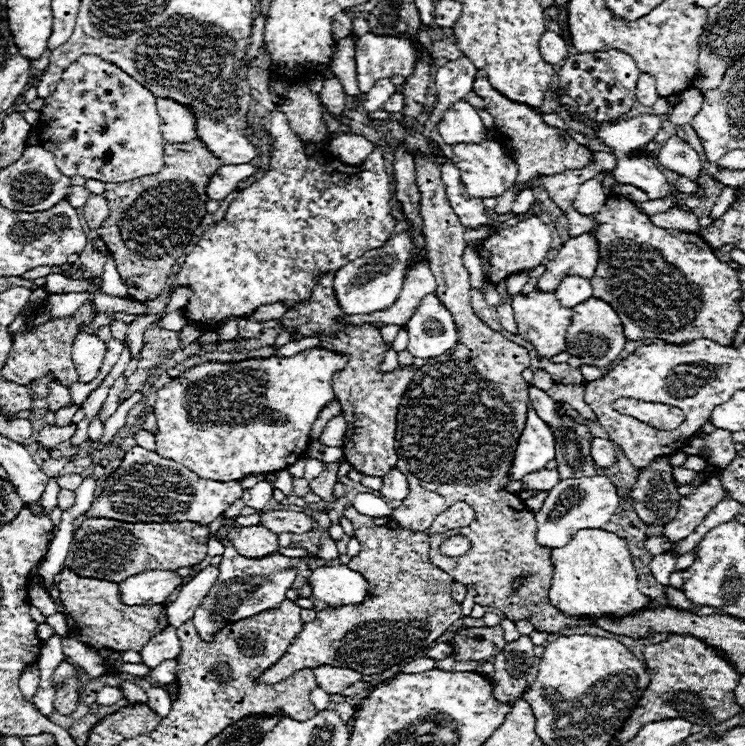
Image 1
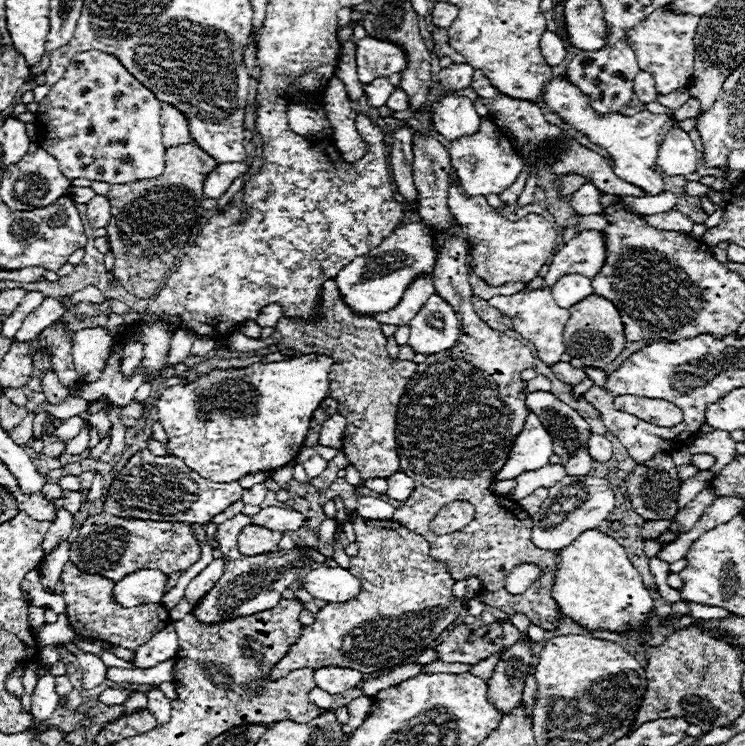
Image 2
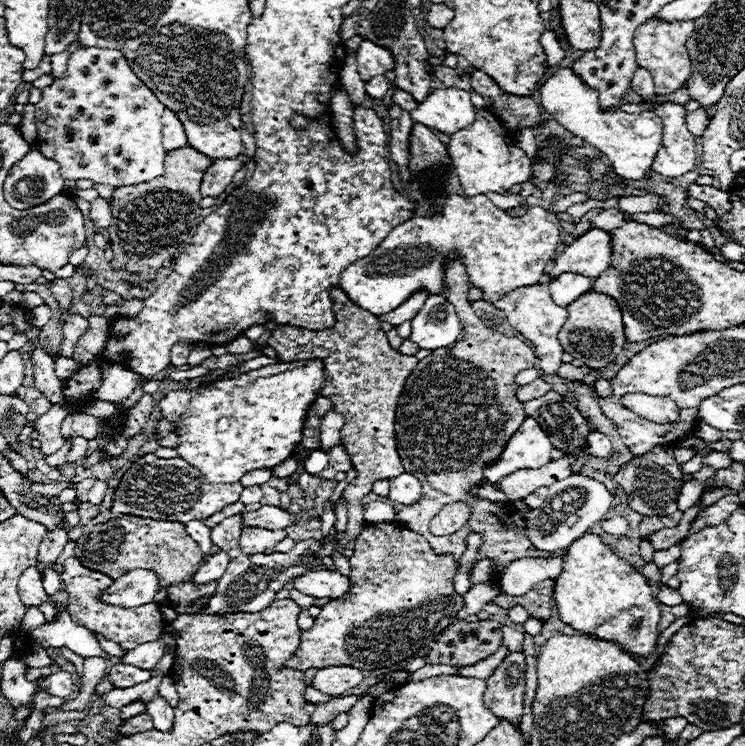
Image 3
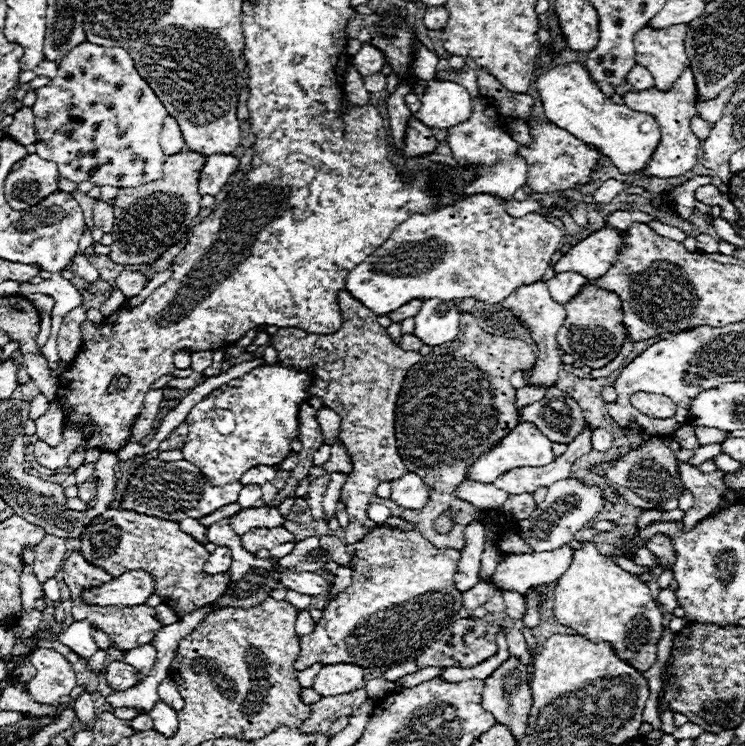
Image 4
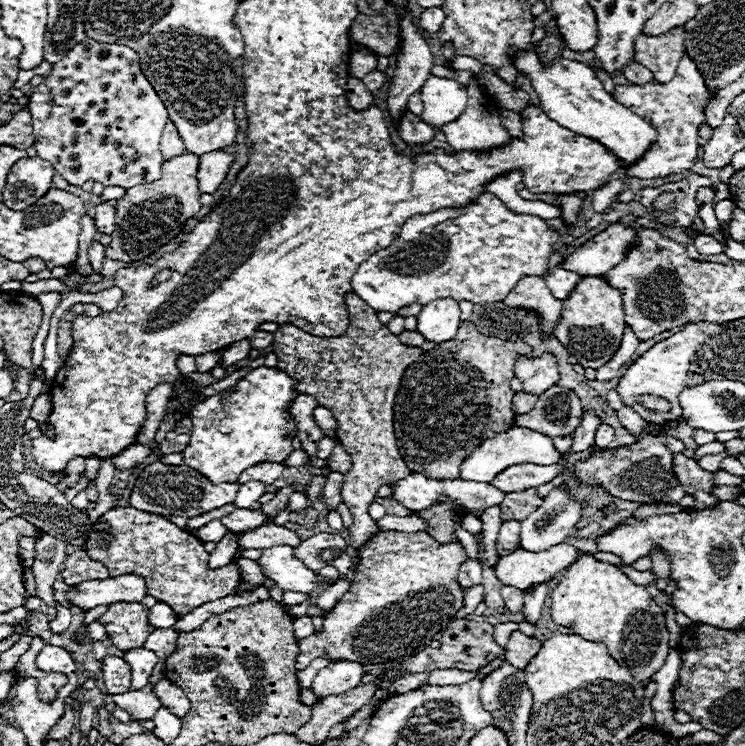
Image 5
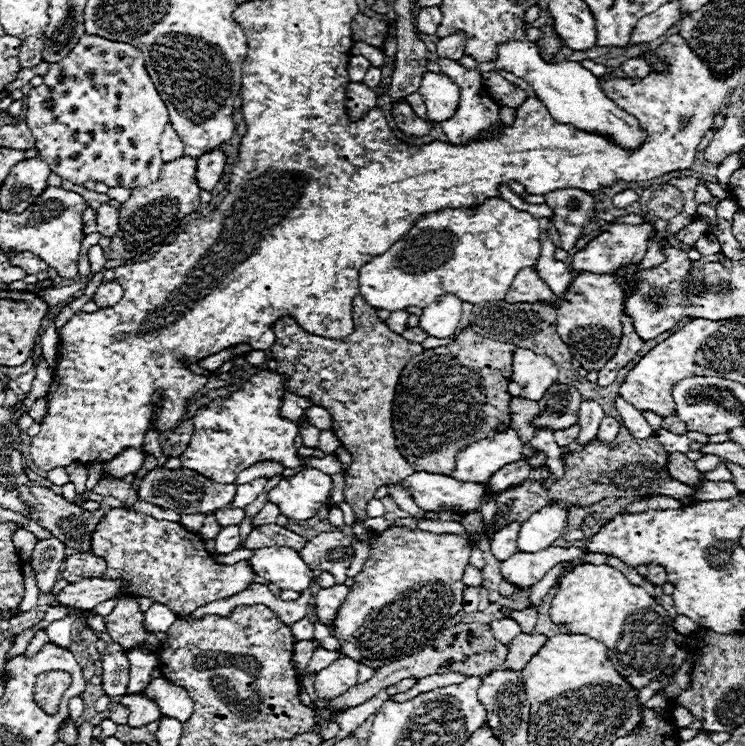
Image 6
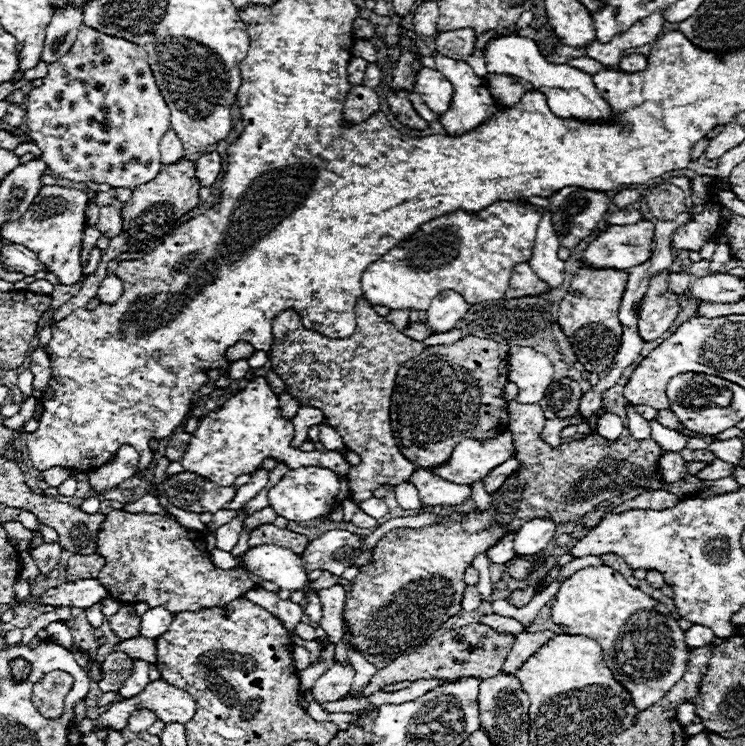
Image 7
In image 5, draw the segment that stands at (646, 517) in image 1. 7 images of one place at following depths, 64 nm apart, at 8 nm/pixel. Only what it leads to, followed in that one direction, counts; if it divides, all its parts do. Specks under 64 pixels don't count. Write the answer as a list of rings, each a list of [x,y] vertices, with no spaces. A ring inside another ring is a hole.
[[[644,436],[634,444],[620,446],[614,450],[592,450],[586,460],[576,460],[570,470],[580,484],[594,484],[604,488],[608,494],[622,500],[650,504],[650,502],[670,502],[678,504],[686,496],[684,486],[672,472],[672,452],[658,440],[658,436]]]

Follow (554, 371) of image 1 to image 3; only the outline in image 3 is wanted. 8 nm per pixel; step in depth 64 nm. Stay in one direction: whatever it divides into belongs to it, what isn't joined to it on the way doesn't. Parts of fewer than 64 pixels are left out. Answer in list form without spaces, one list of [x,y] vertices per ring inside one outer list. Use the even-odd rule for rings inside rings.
[[[562,363],[556,374],[563,379],[583,381],[584,377],[589,374],[590,371],[591,368],[587,366],[575,367],[571,363]]]

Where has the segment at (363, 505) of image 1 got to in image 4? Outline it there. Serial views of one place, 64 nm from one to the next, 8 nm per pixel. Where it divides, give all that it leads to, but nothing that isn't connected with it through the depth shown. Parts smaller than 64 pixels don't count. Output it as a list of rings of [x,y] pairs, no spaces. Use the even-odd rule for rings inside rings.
[[[370,504],[368,506],[368,518],[372,518],[376,524],[384,524],[388,516],[392,516],[392,514],[384,504]]]

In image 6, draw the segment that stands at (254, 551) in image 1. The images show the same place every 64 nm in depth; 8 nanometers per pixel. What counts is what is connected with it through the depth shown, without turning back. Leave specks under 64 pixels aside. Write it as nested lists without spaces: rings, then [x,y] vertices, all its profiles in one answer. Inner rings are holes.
[[[268,524],[268,526],[256,526],[252,528],[250,536],[246,538],[244,542],[250,550],[258,550],[258,548],[264,548],[264,546],[288,546],[292,550],[302,550],[304,544],[306,544],[306,538],[282,528],[282,526],[276,526],[276,524]]]

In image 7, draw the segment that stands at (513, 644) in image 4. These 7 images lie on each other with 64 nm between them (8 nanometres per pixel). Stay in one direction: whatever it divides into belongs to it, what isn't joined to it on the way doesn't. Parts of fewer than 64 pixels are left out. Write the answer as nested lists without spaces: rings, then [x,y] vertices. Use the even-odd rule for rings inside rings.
[[[550,630],[534,632],[534,634],[530,634],[530,632],[518,634],[518,638],[516,638],[518,642],[516,642],[516,646],[512,646],[512,652],[508,652],[508,658],[506,658],[506,662],[504,662],[502,672],[504,672],[504,674],[516,674],[516,670],[518,670],[540,646],[544,646],[552,636],[554,636],[554,632],[550,632]]]

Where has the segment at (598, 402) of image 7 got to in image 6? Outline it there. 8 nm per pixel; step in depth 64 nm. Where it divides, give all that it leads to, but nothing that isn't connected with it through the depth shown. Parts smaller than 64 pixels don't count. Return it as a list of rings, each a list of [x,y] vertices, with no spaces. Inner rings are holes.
[[[582,400],[578,414],[580,414],[578,424],[582,426],[578,442],[584,446],[584,442],[590,442],[592,438],[596,438],[596,430],[600,420],[604,418],[604,410],[596,400]]]

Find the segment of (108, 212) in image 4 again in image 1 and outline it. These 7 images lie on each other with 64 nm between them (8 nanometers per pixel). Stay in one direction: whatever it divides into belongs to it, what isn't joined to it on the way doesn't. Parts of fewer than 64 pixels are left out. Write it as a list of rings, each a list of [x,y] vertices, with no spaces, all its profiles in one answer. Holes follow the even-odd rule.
[[[90,194],[90,198],[86,200],[84,204],[84,218],[86,218],[86,224],[90,230],[96,230],[100,228],[106,218],[108,218],[108,200],[102,198],[100,194]]]

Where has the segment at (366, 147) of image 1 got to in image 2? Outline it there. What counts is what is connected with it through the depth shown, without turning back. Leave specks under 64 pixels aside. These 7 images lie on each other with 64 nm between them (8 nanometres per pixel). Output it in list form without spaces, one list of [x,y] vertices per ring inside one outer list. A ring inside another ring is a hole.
[[[334,76],[324,92],[322,106],[326,110],[328,122],[332,126],[332,142],[340,150],[346,162],[356,162],[366,154],[366,144],[354,128],[356,112],[350,108],[350,98],[344,84]]]

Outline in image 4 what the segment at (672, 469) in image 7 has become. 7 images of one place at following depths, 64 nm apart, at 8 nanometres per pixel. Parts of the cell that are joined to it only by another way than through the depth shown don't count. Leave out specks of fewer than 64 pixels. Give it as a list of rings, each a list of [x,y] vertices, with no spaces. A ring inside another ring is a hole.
[[[678,462],[678,472],[684,488],[690,490],[694,496],[694,508],[686,510],[684,514],[684,530],[688,530],[688,526],[694,526],[698,518],[708,516],[714,508],[718,508],[718,504],[722,502],[722,494],[728,486],[722,484],[722,470],[704,474],[690,462]]]

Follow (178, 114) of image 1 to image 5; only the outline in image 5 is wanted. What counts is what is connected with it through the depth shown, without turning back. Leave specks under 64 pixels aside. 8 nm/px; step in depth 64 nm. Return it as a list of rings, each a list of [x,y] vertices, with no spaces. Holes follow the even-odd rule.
[[[168,122],[168,126],[164,126],[164,134],[160,138],[160,150],[162,150],[164,160],[170,160],[174,156],[184,154],[182,138],[180,138],[180,134],[172,122]]]

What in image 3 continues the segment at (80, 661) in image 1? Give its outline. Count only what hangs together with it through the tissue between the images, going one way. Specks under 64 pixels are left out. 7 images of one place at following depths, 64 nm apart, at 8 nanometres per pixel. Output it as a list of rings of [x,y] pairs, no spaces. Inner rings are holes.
[[[92,656],[84,660],[84,678],[82,678],[82,686],[80,686],[80,694],[76,700],[72,700],[70,704],[62,704],[56,708],[46,708],[44,714],[58,714],[60,710],[84,710],[94,694],[94,688],[98,686],[98,682],[102,680],[102,676],[106,674],[106,660],[100,656]]]

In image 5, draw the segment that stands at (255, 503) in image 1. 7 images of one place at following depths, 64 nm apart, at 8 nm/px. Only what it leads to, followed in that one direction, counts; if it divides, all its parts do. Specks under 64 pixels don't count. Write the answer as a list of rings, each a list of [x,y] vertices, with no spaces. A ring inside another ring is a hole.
[[[246,482],[240,486],[240,492],[236,494],[236,502],[234,506],[236,508],[248,508],[252,506],[266,490],[264,490],[264,482]]]

